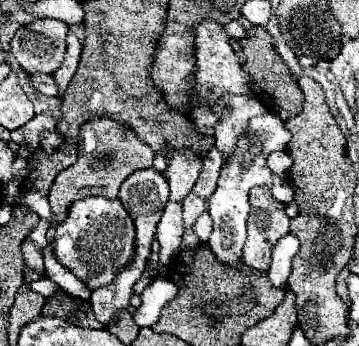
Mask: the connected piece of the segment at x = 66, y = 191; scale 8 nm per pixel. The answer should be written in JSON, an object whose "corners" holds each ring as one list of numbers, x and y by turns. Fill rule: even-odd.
{"corners":[[94,117,94,119,86,121,80,127,78,161,72,167,68,167,66,171,60,171,56,175,56,179,50,187,50,193,48,193,50,207,54,213,54,223,46,231,48,245,52,245,56,225,60,225,68,217,68,209,76,199,82,199,88,195,116,199,118,189,124,183,124,179,138,169,152,167,152,159,154,159,154,149,150,145,146,145,144,141,140,141,128,125,122,125,122,123,108,119,108,117]]}

